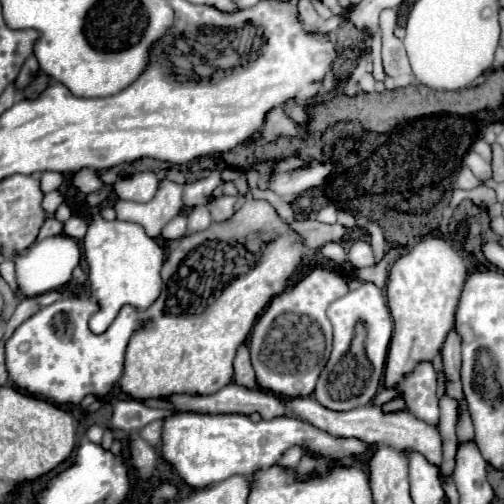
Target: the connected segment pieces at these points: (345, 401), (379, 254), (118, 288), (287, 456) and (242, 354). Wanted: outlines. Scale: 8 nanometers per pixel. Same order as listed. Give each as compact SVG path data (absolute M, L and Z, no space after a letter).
M364 281L358 289L348 291L328 307L328 319L334 327L334 345L328 363L318 377L314 397L332 411L350 411L368 405L378 393L394 331L386 297L372 281Z
M360 217L356 219L356 225L368 229L368 233L370 233L370 243L372 243L372 249L374 249L374 263L380 263L382 257L384 257L384 253L386 253L386 249L388 249L380 225L378 225L376 221L366 221L366 219L360 219Z
M94 215L94 221L84 237L84 255L88 261L90 299L98 305L98 311L88 321L92 333L104 333L124 305L144 311L158 299L162 289L160 267L164 261L164 251L152 237L144 233L140 225L118 219L106 221Z
M288 449L288 451L282 455L282 461L278 461L278 463L280 463L280 467L284 467L284 469L294 469L294 467L298 465L298 461L300 461L302 455L304 455L302 449Z
M242 345L238 349L238 355L234 359L234 383L240 385L240 387L246 387L246 389L256 389L256 391L264 391L264 393L270 393L266 389L262 389L256 381L256 375L254 375L254 369L250 365L250 353L248 353L248 347Z

